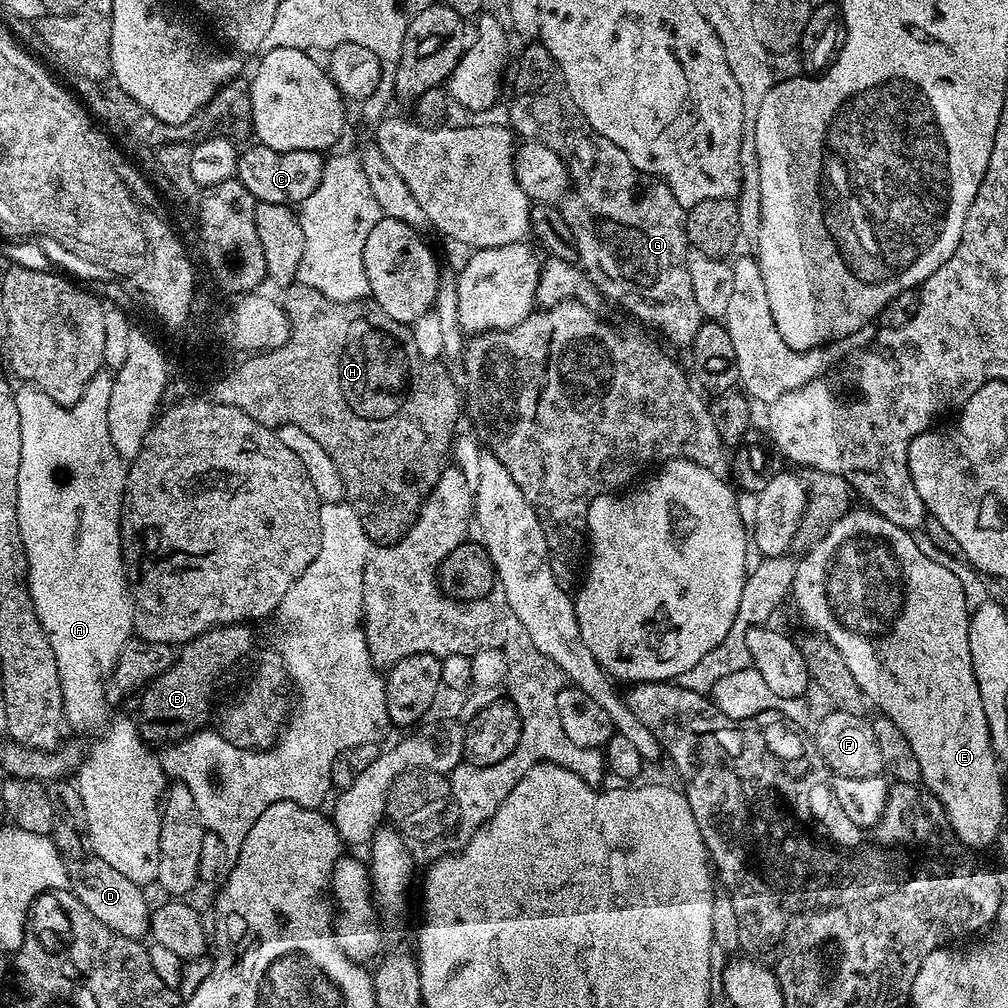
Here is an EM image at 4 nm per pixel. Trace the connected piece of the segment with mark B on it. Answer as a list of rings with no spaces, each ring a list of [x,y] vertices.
[[[247,623],[223,624],[206,630],[179,645],[171,666],[144,685],[140,696],[138,727],[144,743],[167,745],[179,741],[187,732],[200,728],[208,720],[208,691],[227,664],[240,660],[252,648],[252,632]]]

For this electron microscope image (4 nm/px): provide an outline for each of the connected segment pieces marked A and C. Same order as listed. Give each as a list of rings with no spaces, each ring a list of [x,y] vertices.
[[[101,370],[86,386],[82,398],[76,404],[67,406],[54,402],[50,394],[31,386],[20,386],[15,389],[18,402],[18,418],[22,422],[22,466],[18,466],[18,526],[22,530],[22,542],[26,546],[28,559],[28,593],[32,596],[38,622],[54,650],[58,662],[58,678],[62,686],[64,699],[64,718],[69,729],[76,732],[88,732],[96,728],[108,716],[110,705],[106,699],[106,685],[112,675],[114,666],[120,657],[122,646],[133,635],[132,601],[128,595],[128,581],[124,574],[124,555],[120,549],[120,507],[124,501],[124,478],[126,461],[114,450],[110,442],[110,426],[106,422],[106,410],[110,406],[112,376]]]
[[[252,142],[245,152],[237,155],[234,176],[259,203],[298,206],[316,189],[324,161],[325,157],[314,149],[272,150],[262,143]]]

